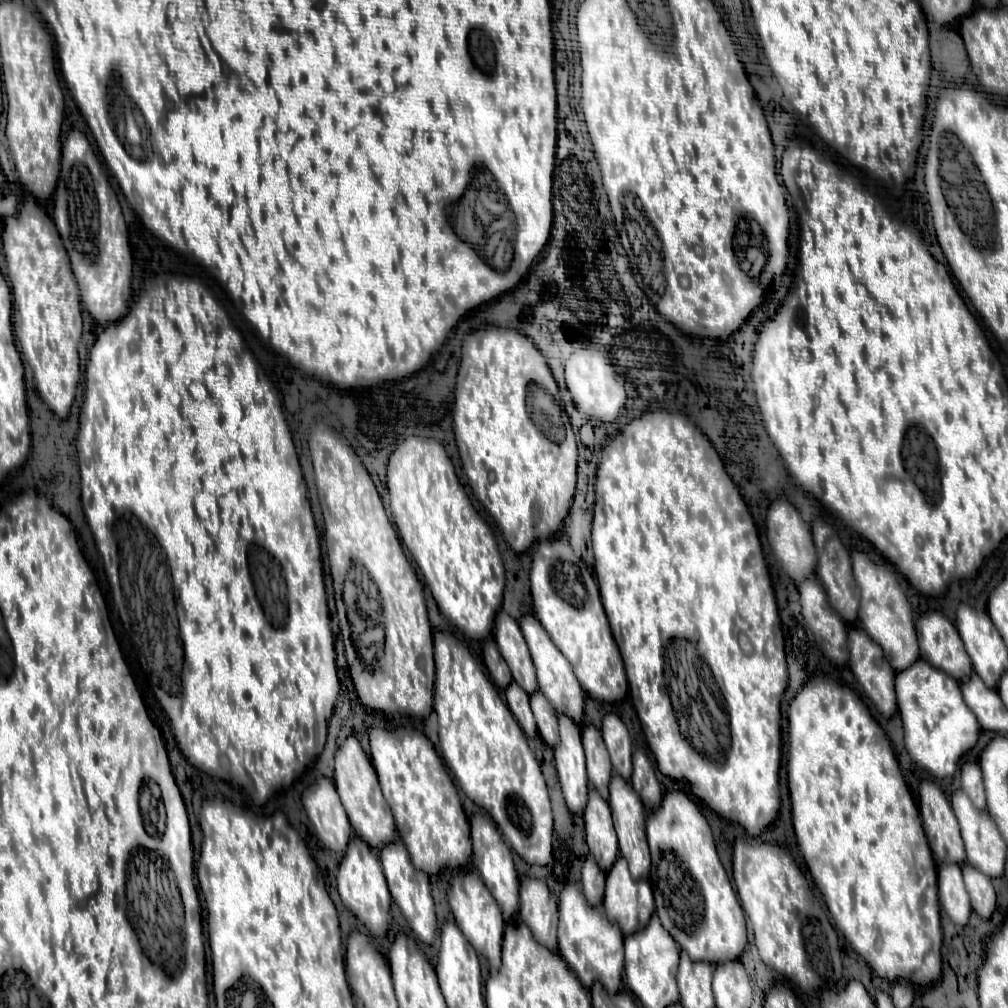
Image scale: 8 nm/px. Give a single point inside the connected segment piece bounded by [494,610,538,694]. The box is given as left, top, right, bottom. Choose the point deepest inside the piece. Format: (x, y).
(508, 636)

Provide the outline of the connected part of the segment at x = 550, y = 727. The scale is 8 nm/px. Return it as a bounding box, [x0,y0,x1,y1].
[530,692,558,748]

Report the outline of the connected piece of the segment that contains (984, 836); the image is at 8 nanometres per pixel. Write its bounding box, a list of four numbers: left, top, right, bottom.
[952,790,1006,878]

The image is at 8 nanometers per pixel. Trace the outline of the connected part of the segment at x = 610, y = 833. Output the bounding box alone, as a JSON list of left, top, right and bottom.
[584,788,618,872]

